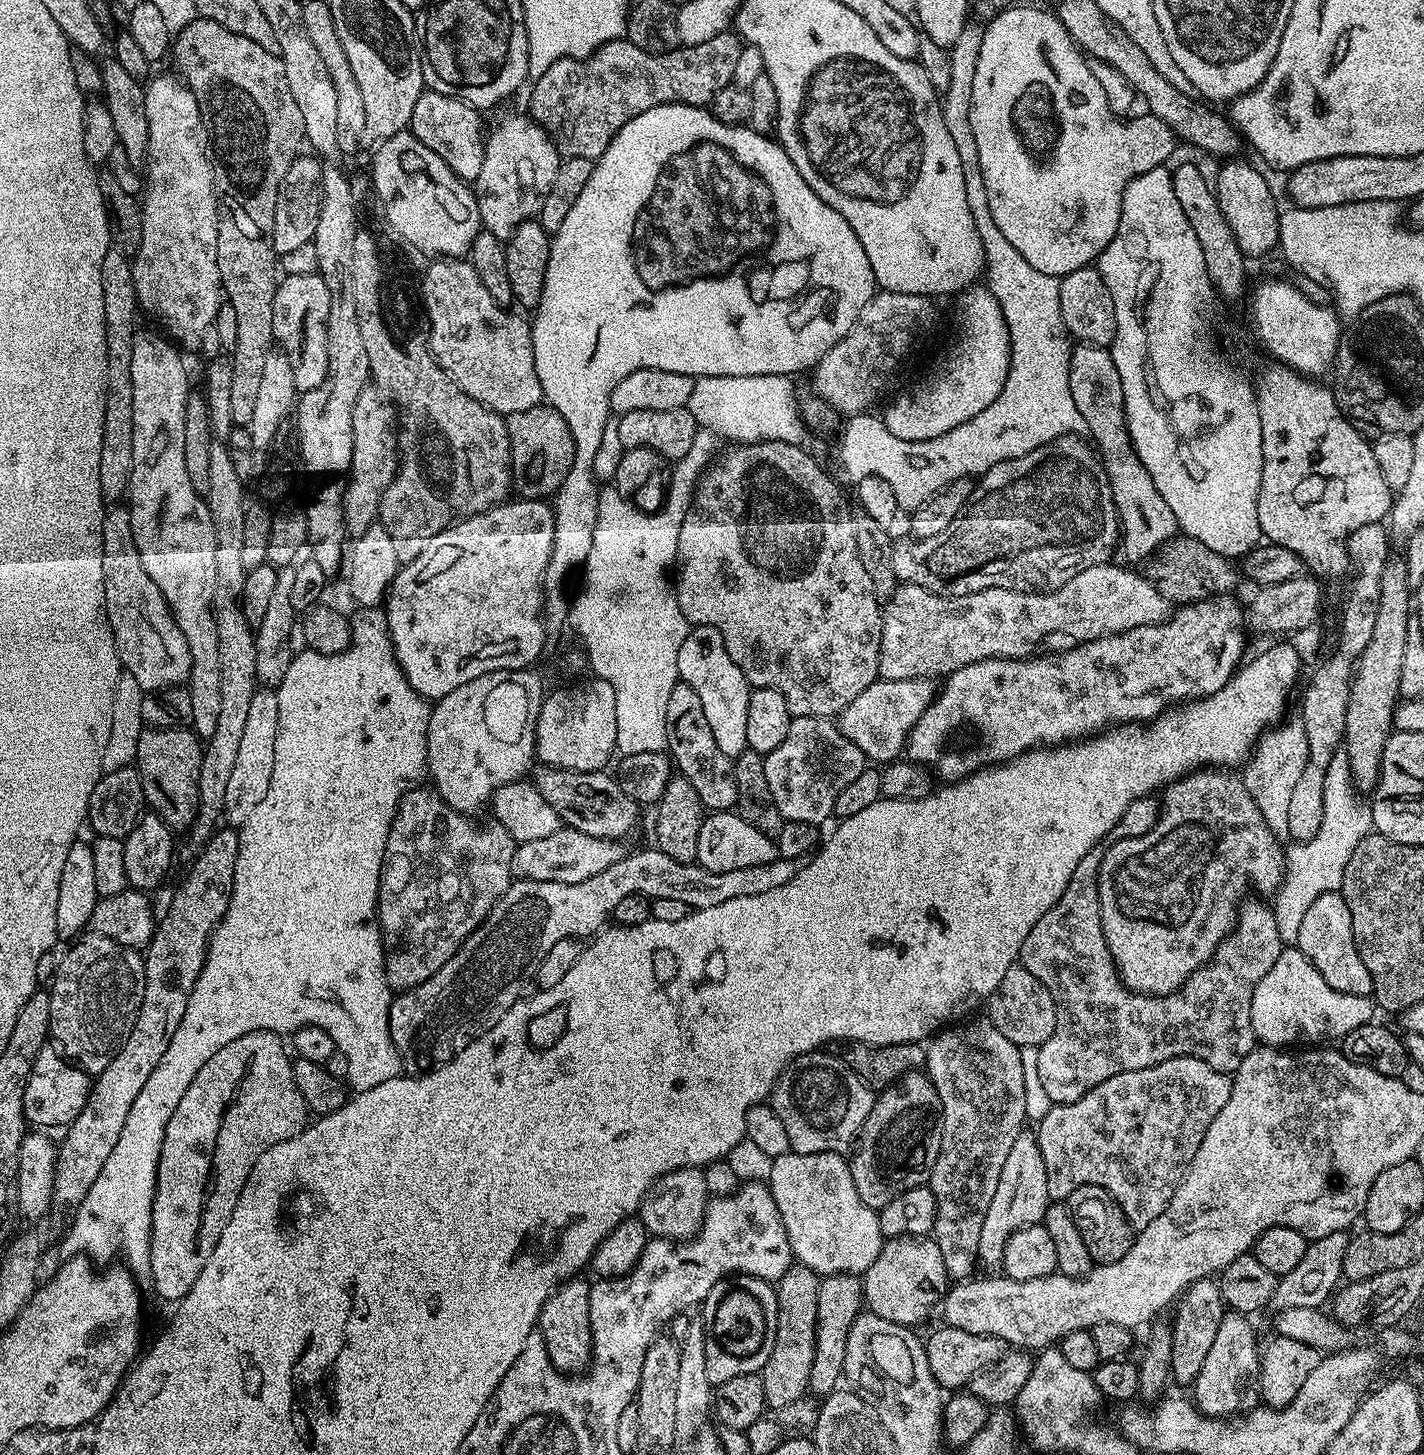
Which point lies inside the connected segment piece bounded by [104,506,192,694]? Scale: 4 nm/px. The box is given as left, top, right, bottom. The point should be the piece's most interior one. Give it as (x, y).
(152, 649)

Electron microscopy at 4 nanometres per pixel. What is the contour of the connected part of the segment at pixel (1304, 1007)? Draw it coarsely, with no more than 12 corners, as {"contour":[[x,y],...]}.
{"contour":[[1299,948],[1258,982],[1251,1025],[1265,1047],[1341,1039],[1376,1014]]}

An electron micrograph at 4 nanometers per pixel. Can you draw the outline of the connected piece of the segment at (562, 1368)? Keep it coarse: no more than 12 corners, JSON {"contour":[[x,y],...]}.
{"contour":[[564,1281],[540,1311],[538,1331],[559,1372],[592,1362],[590,1290]]}

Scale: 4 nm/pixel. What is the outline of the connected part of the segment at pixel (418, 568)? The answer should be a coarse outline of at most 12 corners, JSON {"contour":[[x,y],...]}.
{"contour":[[547,499],[449,526],[386,597],[429,702],[544,648]]}

